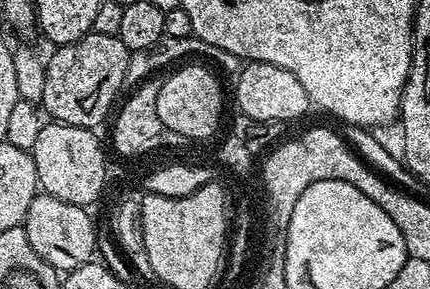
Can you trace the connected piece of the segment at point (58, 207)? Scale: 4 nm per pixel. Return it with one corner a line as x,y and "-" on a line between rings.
38,193
28,207
24,226
28,233
28,241
32,241
32,249
44,257
44,261
59,273
69,273
95,258
94,255
94,223
90,220
91,212
85,207
77,207
68,201
60,201
45,193

